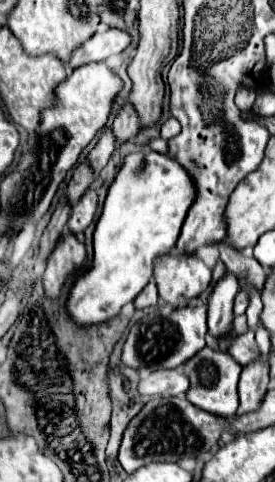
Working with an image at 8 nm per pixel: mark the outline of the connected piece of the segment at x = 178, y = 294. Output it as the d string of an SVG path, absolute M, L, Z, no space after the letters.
M167 254L155 266L155 282L159 288L159 298L173 306L181 306L181 298L197 298L207 290L211 282L211 270L199 256L175 256Z

